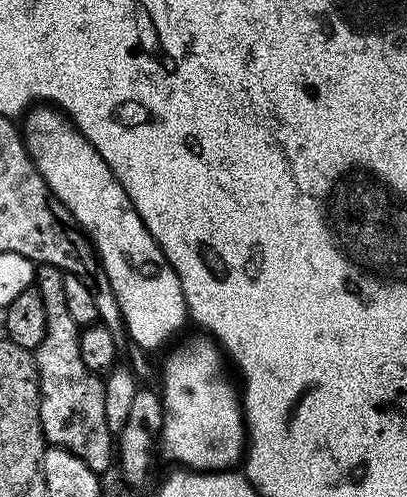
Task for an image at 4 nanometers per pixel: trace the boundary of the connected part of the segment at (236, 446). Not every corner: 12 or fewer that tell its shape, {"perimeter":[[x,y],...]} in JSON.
{"perimeter":[[194,338],[162,370],[160,454],[187,470],[243,461],[240,390]]}

